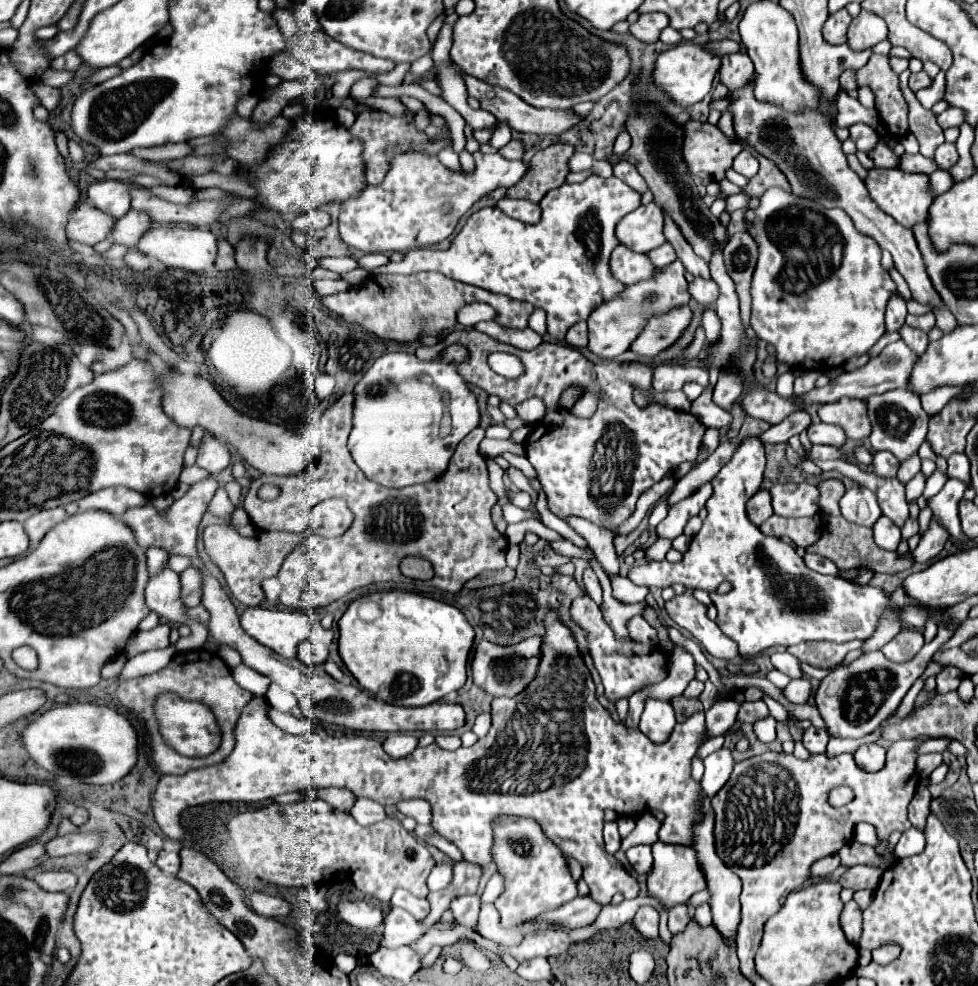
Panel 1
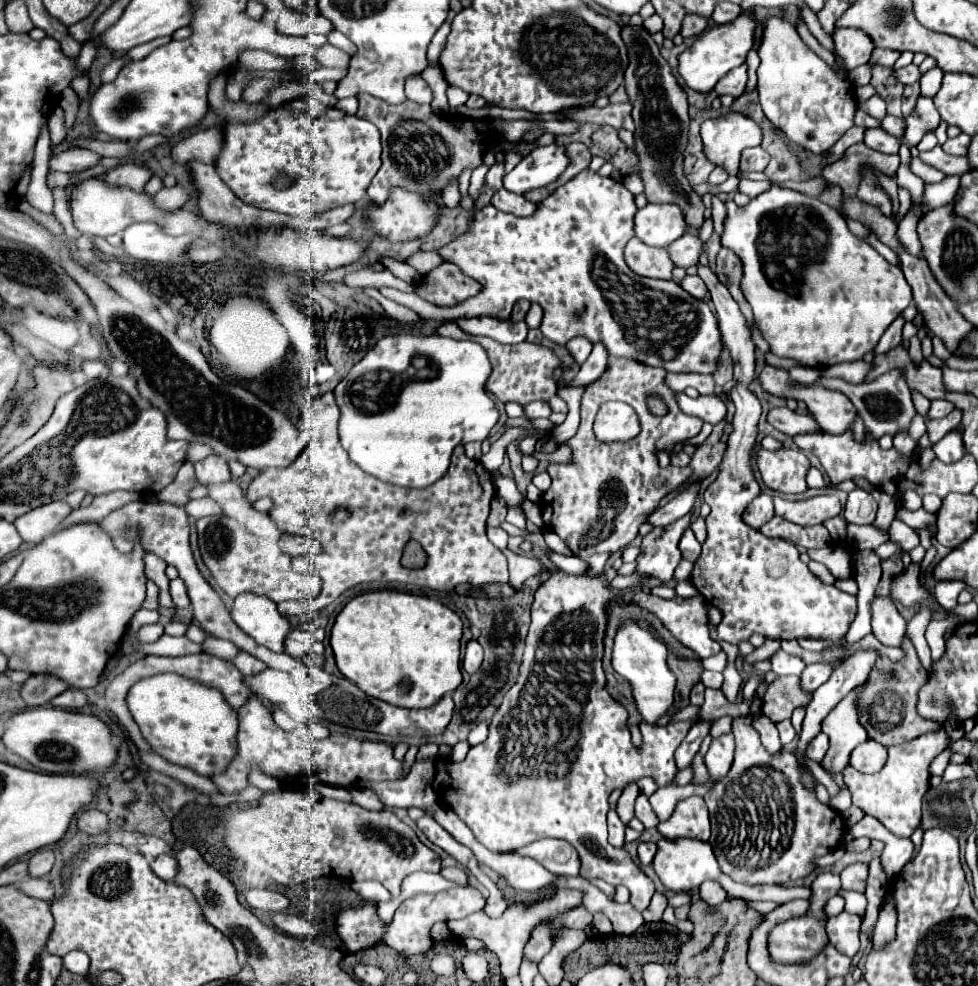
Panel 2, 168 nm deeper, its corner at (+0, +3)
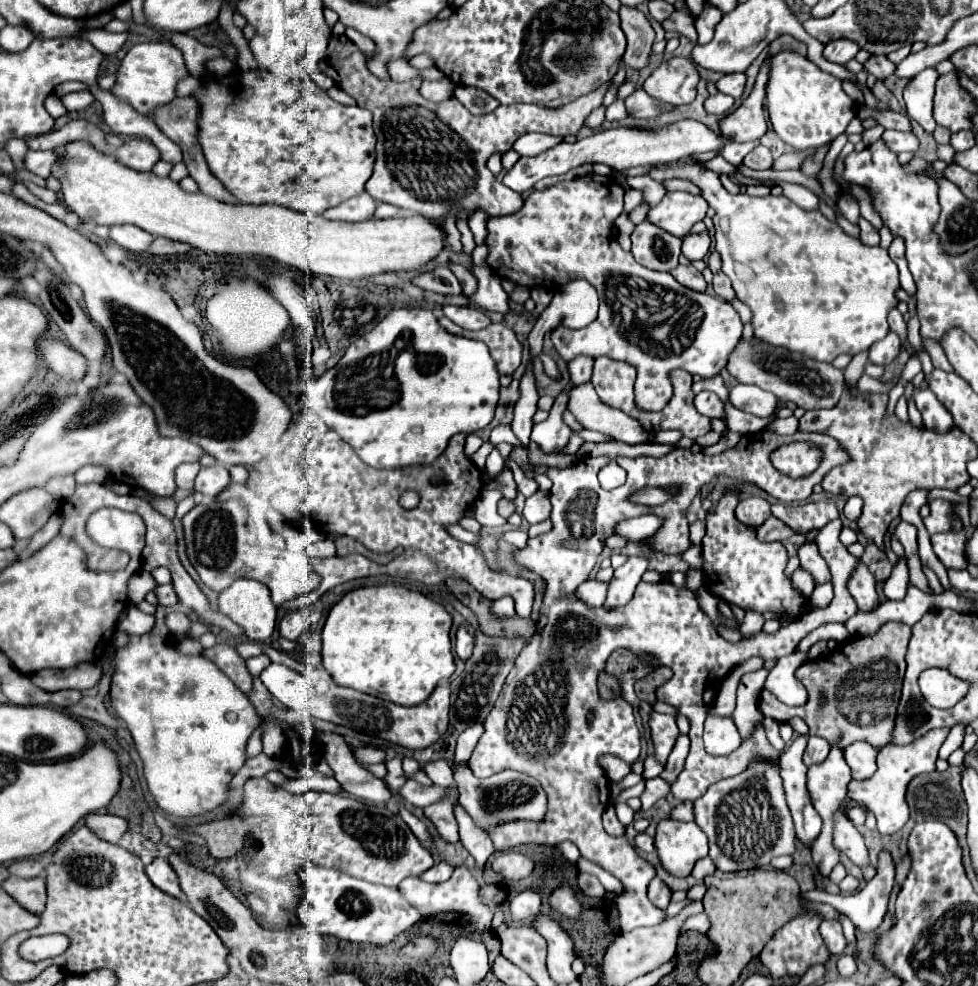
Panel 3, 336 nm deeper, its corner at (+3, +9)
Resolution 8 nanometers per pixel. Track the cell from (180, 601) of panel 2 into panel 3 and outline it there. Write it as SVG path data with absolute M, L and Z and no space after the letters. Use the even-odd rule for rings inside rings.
M169 583L169 585L159 585L159 587L155 587L155 595L157 595L157 599L159 599L159 605L165 605L165 607L169 607L169 605L175 605L179 599L177 599L177 595L175 595L175 591L173 591L173 585Z

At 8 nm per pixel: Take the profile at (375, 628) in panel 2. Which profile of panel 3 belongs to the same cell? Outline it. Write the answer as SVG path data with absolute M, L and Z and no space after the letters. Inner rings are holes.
M401 585L353 589L337 605L333 605L325 619L321 633L323 667L337 685L351 687L397 705L419 705L433 693L441 679L449 679L455 671L449 629L451 615L445 607L417 591L409 591Z

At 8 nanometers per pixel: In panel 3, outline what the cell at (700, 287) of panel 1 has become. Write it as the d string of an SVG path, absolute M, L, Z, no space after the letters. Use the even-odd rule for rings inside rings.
M677 265L671 275L685 287L693 289L693 291L705 291L707 283L703 279L703 275L693 267L693 265Z

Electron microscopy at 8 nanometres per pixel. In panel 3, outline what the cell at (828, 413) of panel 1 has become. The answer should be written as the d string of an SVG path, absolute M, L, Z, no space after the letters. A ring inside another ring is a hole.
M741 337L737 347L729 355L729 363L725 365L731 377L745 385L757 385L769 393L773 393L779 401L791 401L803 409L827 409L833 407L843 389L845 377L843 371L835 369L831 363L817 363L807 355L797 355L785 351L785 347L769 347L763 339L747 341Z

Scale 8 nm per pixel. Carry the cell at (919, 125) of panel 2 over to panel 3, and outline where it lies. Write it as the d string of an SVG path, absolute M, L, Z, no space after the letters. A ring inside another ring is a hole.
M935 69L921 71L911 85L905 87L905 103L907 103L907 115L917 121L925 131L935 129L933 119L933 95L935 95L935 83L939 79L939 73Z

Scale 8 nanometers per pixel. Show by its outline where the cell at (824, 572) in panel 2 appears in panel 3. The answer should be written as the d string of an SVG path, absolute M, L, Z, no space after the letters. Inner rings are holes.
M797 567L797 571L795 571L793 577L791 577L791 583L793 583L793 589L795 589L801 597L805 597L805 599L809 599L811 593L813 593L813 589L815 589L815 583L813 583L811 575L809 575L803 567Z

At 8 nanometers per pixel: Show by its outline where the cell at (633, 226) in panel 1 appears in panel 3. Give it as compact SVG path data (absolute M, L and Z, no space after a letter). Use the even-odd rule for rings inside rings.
M675 191L675 193L667 193L663 201L649 211L647 219L657 227L669 231L671 235L683 239L685 235L689 235L691 227L697 221L705 219L707 209L709 209L709 203L701 195Z

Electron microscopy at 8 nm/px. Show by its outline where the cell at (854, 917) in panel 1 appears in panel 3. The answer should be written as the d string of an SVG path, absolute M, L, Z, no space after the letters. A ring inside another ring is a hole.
M823 921L819 927L819 935L821 939L825 939L825 945L829 947L831 955L837 955L837 957L843 955L847 941L843 937L843 929L839 921Z

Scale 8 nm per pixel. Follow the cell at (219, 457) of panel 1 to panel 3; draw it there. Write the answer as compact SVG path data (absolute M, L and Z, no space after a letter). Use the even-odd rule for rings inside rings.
M213 465L213 467L205 467L199 471L195 479L195 491L201 491L205 497L213 499L221 491L225 491L229 483L231 483L231 477L225 465Z

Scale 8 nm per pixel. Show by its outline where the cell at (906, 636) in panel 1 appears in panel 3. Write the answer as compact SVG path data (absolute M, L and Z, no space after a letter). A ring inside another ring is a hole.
M859 563L853 575L849 577L849 593L853 595L861 611L871 611L879 603L879 595L875 589L875 577L869 573L869 569L863 563Z

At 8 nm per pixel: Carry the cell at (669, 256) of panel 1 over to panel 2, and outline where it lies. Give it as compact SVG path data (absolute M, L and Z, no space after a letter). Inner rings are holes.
M682 235L672 245L668 245L668 253L672 253L672 261L676 261L676 267L690 267L698 263L702 241L692 235Z

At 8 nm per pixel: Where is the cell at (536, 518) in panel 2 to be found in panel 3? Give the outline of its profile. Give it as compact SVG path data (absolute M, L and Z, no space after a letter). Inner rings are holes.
M508 458L505 461L505 464L512 470L515 483L517 487L519 487L519 491L521 491L525 497L531 497L531 495L539 489L539 487L537 487L537 481L535 481L531 475L524 473L521 467L518 466L511 458Z

